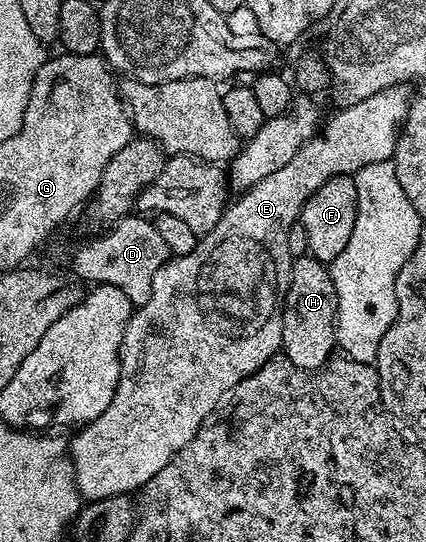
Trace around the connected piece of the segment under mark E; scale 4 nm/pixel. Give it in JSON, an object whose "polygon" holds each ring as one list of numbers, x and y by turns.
{"polygon":[[389,87,380,93,374,93,372,97,364,97,364,101,355,103,347,102,343,111,338,111,330,120,325,120,324,130,313,135,308,142,288,161,288,165,276,169,276,173,271,173,269,177,264,177,264,181,256,181,256,185,249,187,243,192,238,200,231,202,227,206,222,219,214,228,218,235,226,239,226,235,242,235,242,239,266,239,270,247,278,247,289,256,288,233,294,223,299,222,302,214,302,206,324,185,324,181,332,181,332,177,341,175,354,176,364,165,376,165,377,163,388,163,393,160,394,146,398,144,398,134,402,132,402,122,406,119,406,114,410,112,410,99,406,95,407,88]]}

